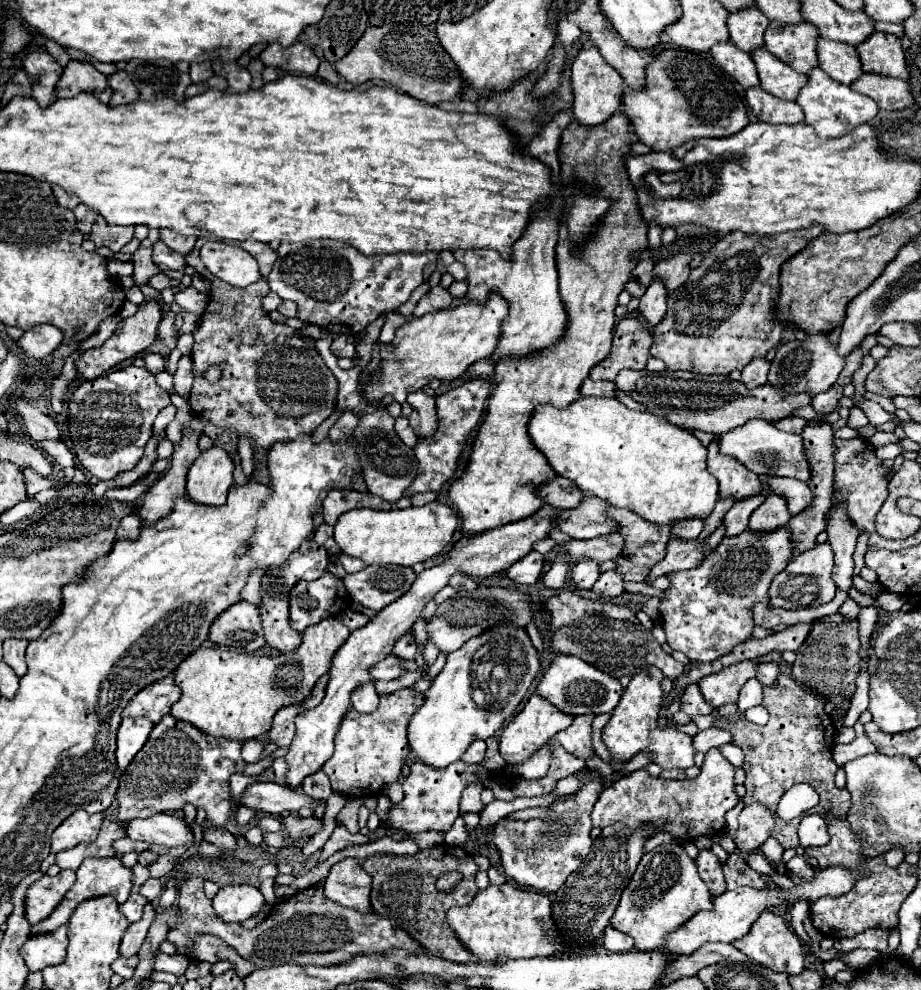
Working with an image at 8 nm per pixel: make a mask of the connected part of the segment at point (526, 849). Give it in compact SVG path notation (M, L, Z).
M584 768L578 778L584 780L584 784L574 792L574 798L566 798L560 804L552 804L546 818L532 818L532 820L506 820L502 818L494 826L494 844L500 852L500 862L504 868L504 874L512 878L518 886L530 886L536 890L542 890L544 894L558 892L558 888L566 882L566 878L578 870L582 860L592 848L592 808L604 790L604 784L596 770Z

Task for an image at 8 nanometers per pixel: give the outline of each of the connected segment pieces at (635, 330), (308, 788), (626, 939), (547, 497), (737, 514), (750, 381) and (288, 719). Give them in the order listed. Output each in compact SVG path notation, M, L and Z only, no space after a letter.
M624 318L614 332L614 344L610 356L592 368L592 380L614 380L620 370L644 370L650 358L652 334L642 318Z
M322 770L306 776L302 782L302 790L304 790L304 794L308 794L310 798L316 798L316 800L326 800L332 794L328 776Z
M608 926L604 934L604 948L608 952L628 952L634 948L634 940L628 934L622 934L612 926Z
M560 476L540 484L536 492L538 492L538 496L542 498L544 504L550 504L556 510L576 508L582 502L582 498L584 498L582 490L576 484L572 484L566 478L560 478Z
M760 476L760 482L764 486L762 494L750 496L748 500L738 500L734 502L734 506L730 508L730 512L724 516L724 528L726 528L726 538L728 536L736 536L738 532L744 532L748 528L748 518L750 514L766 500L766 496L770 494L770 488L766 486L768 476Z
M756 358L748 366L744 366L740 380L744 380L744 386L748 386L748 388L758 388L758 386L766 384L768 370L770 370L770 362L764 358Z
M290 706L290 708L280 708L274 716L274 724L268 732L268 740L278 744L280 748L288 748L292 738L294 738L294 718L298 716L300 708L298 706Z

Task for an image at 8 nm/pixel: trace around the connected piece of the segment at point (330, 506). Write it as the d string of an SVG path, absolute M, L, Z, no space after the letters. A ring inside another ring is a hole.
M332 490L332 492L328 492L322 506L324 506L324 520L330 526L336 524L336 520L340 518L342 512L348 512L348 510L354 510L360 506L368 506L374 510L392 508L392 504L388 504L386 500L380 500L378 496L372 496L370 492L354 492L354 490Z

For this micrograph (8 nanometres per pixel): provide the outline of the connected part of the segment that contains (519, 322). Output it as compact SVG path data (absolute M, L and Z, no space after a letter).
M552 202L550 208L540 208L534 212L524 236L514 244L512 260L498 260L494 250L454 250L456 260L468 270L468 300L484 304L490 294L500 294L508 302L510 316L502 322L498 350L488 358L492 364L498 364L504 356L532 356L564 338L568 314L558 292L554 258L554 248L558 242L558 210L560 204Z

